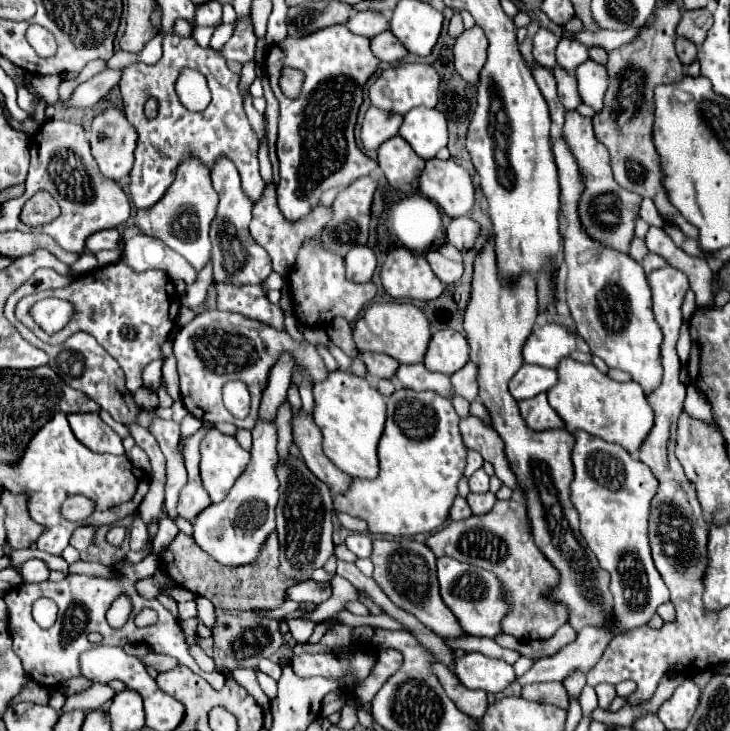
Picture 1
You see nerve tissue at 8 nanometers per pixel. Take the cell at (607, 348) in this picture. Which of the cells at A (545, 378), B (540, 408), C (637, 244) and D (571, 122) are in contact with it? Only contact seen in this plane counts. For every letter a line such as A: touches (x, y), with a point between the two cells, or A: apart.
A: apart
B: apart
C: touches (633, 257)
D: touches (578, 201)

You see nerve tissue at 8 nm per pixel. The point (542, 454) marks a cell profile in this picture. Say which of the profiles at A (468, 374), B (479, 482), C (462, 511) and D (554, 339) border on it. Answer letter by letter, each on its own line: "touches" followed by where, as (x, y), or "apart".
A: touches (476, 376)
B: apart
C: apart
D: touches (525, 342)

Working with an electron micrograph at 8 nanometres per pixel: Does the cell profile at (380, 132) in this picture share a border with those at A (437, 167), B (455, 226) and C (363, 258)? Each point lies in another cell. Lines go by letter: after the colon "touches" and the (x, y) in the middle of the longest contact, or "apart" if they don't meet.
A: apart
B: apart
C: apart

